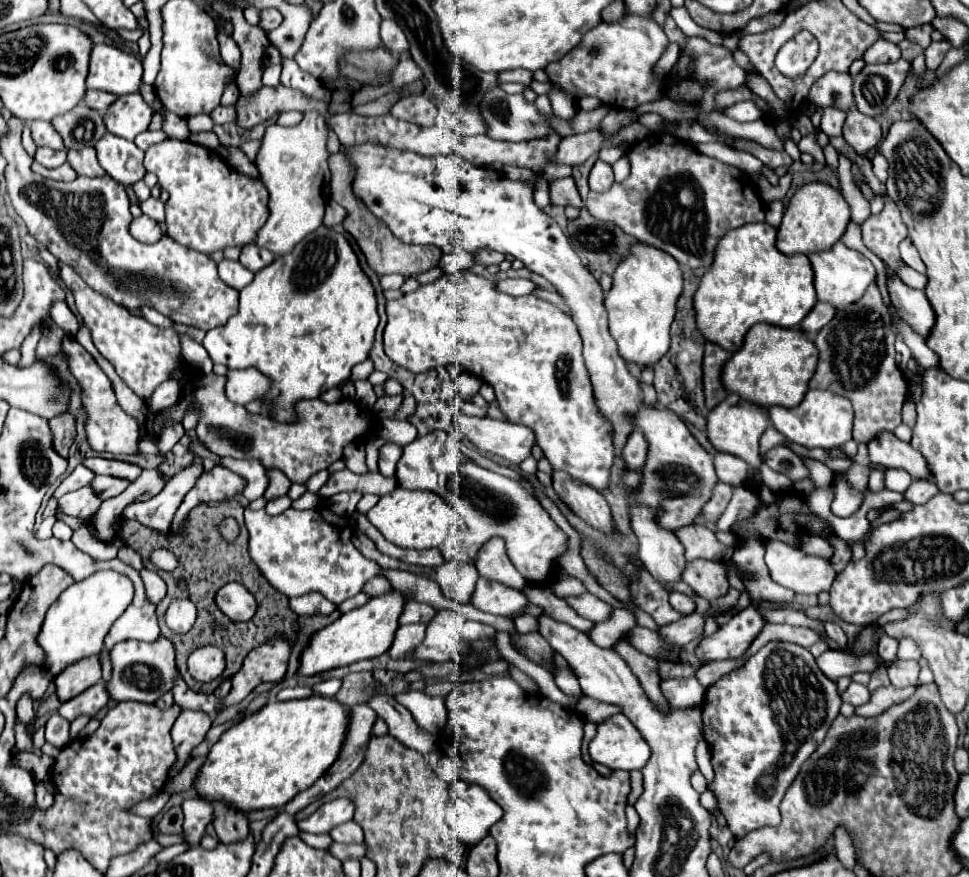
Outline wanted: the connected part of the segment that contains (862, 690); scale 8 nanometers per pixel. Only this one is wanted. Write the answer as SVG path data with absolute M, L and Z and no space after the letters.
M851 682L849 688L843 692L841 698L843 698L843 702L849 702L849 704L853 704L853 706L861 706L861 704L867 704L867 702L869 702L871 694L869 694L867 686L857 684L857 682Z

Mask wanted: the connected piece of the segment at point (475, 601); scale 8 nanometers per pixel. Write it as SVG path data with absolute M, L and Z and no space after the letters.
M487 578L477 580L471 604L477 610L497 616L521 616L527 614L529 608L529 600L521 590Z

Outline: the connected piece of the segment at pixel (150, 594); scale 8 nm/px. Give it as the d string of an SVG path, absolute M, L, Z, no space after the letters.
M139 570L139 574L141 574L141 580L143 580L143 584L145 584L147 598L150 602L158 604L167 592L165 582L163 582L155 572L149 572L149 570Z

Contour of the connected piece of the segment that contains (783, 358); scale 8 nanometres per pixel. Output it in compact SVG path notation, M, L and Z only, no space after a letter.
M755 324L745 336L743 346L725 362L721 382L727 392L739 394L743 400L761 408L785 406L793 408L803 400L807 382L815 372L819 352L807 334L797 328L779 328L771 324Z

